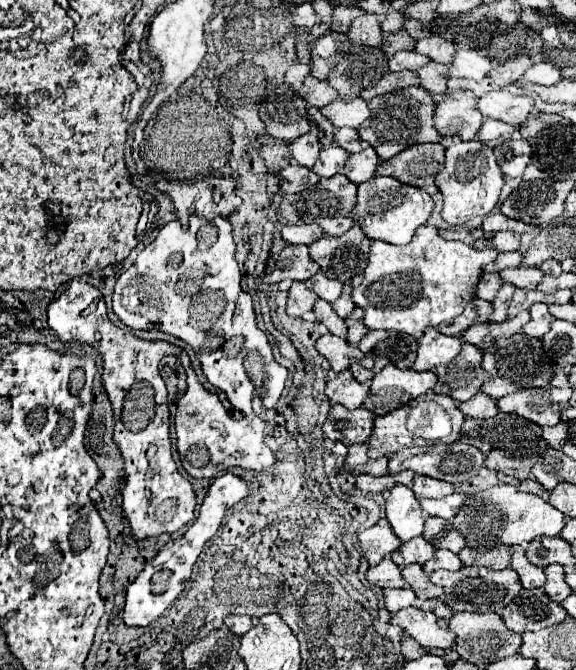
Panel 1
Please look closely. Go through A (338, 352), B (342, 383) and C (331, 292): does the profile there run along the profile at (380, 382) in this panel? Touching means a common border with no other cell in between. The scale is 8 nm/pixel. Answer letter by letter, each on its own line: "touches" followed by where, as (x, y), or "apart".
A: apart
B: touches (367, 394)
C: apart

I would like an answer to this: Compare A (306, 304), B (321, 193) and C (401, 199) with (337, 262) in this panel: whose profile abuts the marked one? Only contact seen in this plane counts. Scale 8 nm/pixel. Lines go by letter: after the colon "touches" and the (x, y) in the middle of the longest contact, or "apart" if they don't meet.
A: apart
B: touches (342, 233)
C: touches (364, 231)

